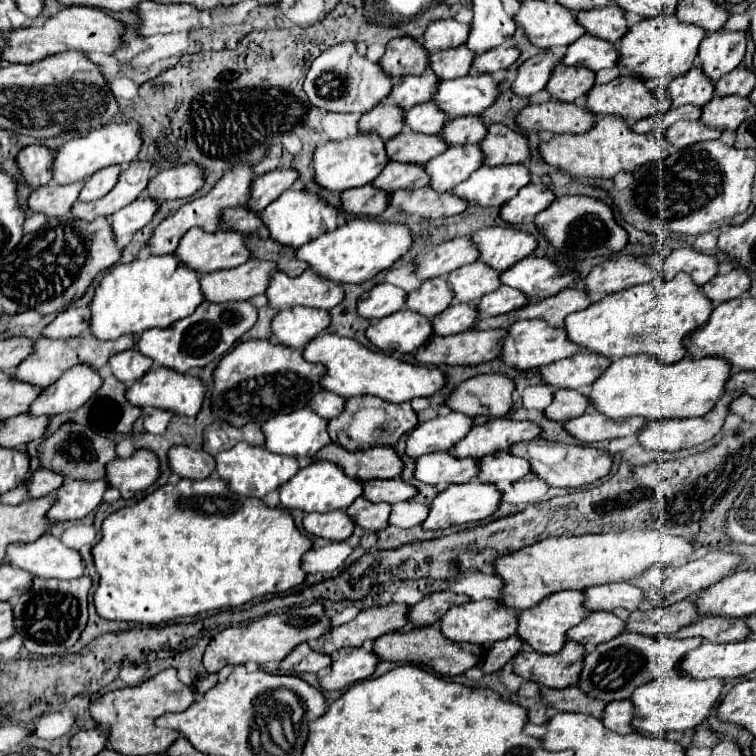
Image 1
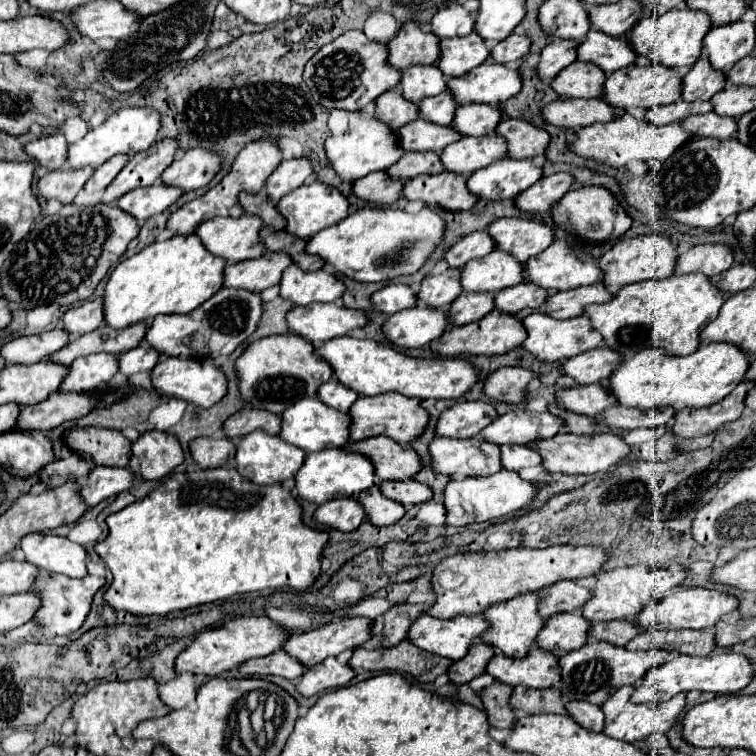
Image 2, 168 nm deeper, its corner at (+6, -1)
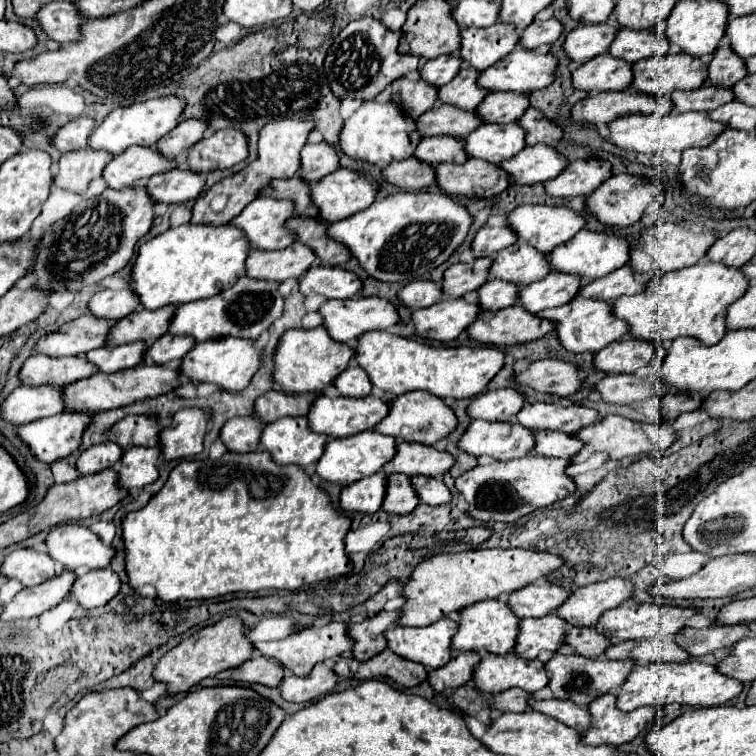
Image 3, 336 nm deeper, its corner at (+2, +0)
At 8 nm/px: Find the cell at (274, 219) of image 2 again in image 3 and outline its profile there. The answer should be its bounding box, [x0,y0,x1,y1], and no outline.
[260,175,318,217]

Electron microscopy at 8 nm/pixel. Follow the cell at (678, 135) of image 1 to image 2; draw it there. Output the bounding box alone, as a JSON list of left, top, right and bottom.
[682,112,736,140]

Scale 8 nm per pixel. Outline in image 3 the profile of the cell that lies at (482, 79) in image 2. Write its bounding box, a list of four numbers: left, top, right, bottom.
[478,47,558,93]

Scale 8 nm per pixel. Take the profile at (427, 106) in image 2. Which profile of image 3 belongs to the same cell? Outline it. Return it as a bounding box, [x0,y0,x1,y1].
[440,65,490,111]

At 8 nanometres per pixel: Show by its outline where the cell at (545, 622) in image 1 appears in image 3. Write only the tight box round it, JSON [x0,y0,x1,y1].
[452,599,518,655]

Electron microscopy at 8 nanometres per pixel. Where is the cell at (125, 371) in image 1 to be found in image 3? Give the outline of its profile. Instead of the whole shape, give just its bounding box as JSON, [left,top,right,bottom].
[146,333,196,365]

